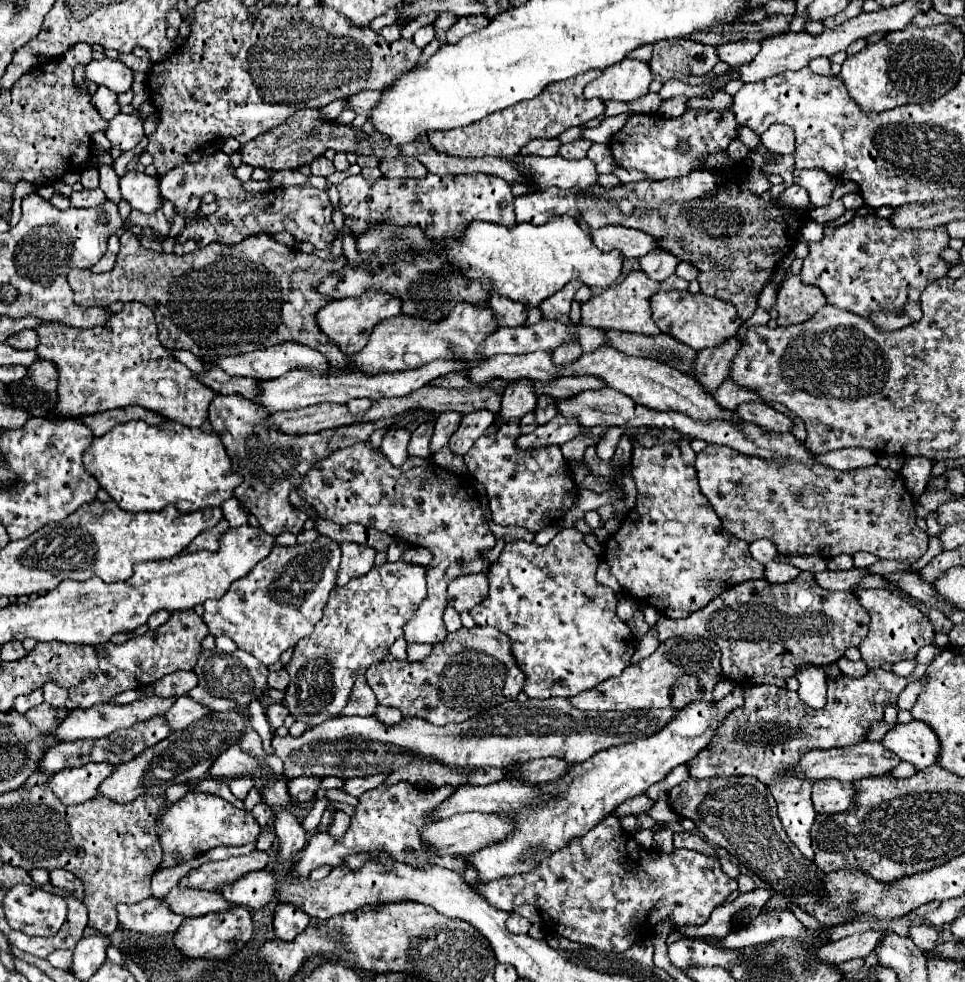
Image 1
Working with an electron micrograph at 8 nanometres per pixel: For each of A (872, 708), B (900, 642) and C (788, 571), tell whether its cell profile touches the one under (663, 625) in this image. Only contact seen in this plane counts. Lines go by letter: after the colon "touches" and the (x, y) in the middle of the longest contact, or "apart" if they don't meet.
A: touches (761, 684)
B: touches (868, 621)
C: touches (781, 582)

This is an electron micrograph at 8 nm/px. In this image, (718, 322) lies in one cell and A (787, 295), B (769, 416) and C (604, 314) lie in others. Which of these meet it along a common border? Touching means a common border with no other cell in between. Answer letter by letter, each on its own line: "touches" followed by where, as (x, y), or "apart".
A: apart
B: apart
C: touches (651, 308)

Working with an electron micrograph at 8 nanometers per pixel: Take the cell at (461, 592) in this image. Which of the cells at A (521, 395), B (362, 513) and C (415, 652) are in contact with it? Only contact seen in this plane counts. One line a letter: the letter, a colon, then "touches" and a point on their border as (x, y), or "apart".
A: apart
B: touches (458, 577)
C: apart

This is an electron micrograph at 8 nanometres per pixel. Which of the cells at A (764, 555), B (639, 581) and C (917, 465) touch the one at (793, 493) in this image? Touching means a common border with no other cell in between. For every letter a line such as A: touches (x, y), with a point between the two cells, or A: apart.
A: touches (769, 541)
B: touches (713, 508)
C: touches (906, 486)

